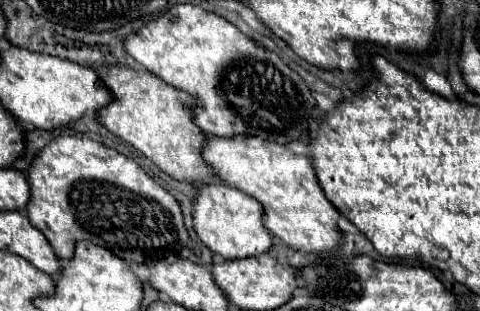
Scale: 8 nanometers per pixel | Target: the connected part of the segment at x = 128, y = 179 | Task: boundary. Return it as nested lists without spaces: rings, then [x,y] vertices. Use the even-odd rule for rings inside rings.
[[[69,135],[53,139],[33,159],[27,179],[31,185],[31,201],[27,205],[29,221],[49,239],[53,251],[57,251],[57,257],[61,261],[73,259],[73,251],[79,241],[101,245],[129,265],[149,263],[149,259],[173,257],[173,249],[181,251],[189,243],[189,233],[177,199],[161,185],[157,185],[133,159],[127,159],[123,153],[109,149],[97,141],[83,137],[77,139]]]

